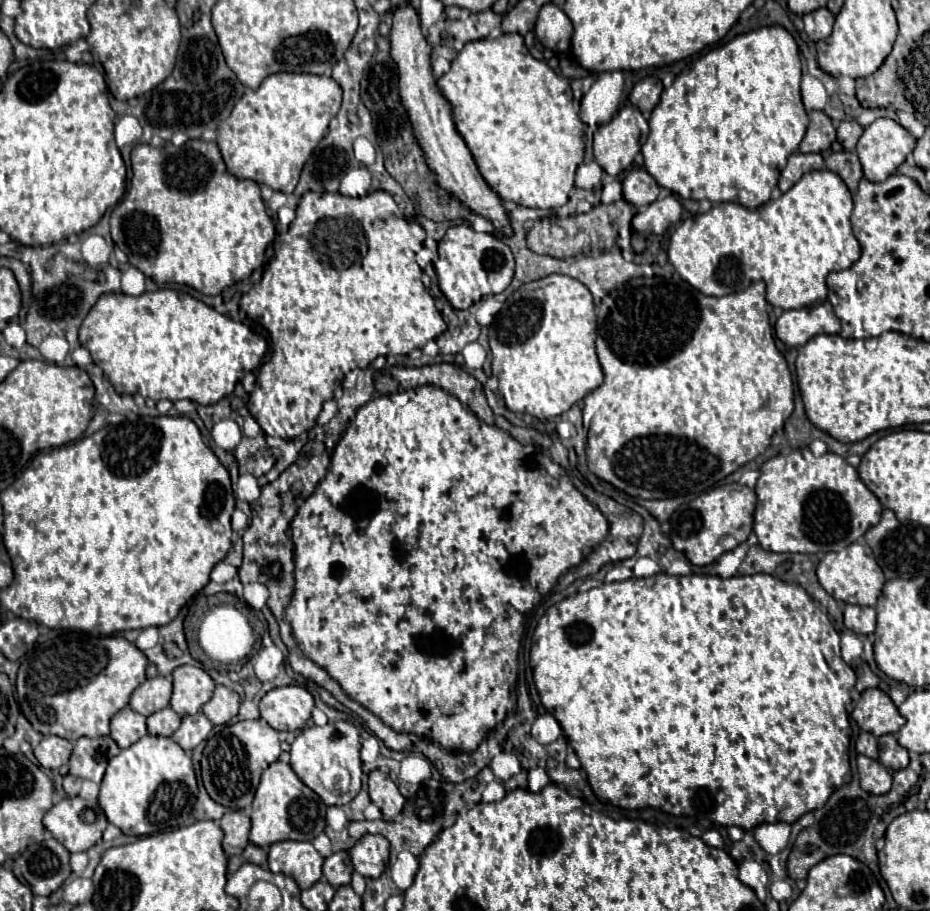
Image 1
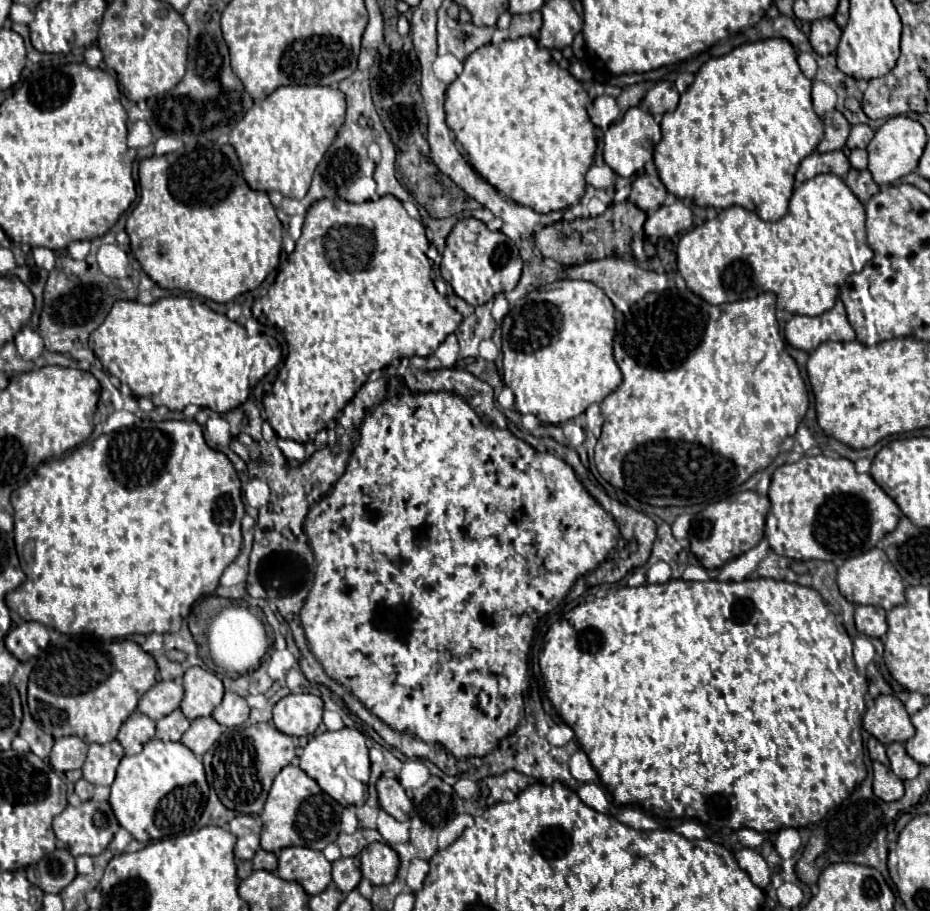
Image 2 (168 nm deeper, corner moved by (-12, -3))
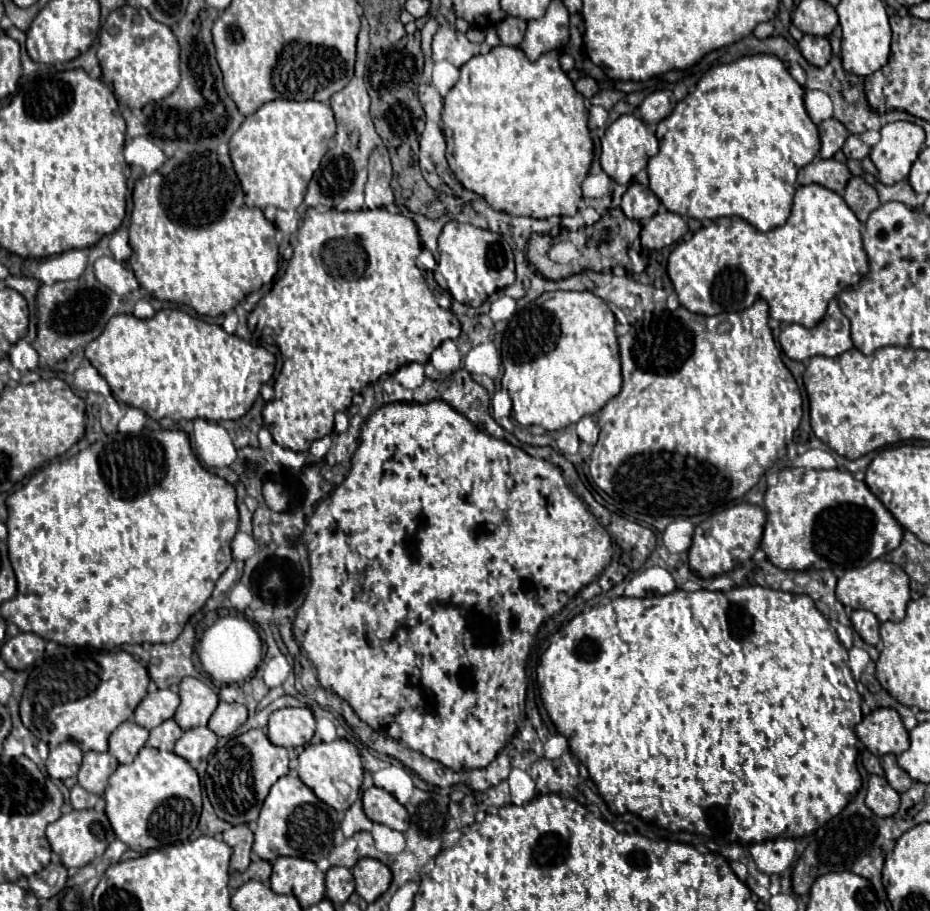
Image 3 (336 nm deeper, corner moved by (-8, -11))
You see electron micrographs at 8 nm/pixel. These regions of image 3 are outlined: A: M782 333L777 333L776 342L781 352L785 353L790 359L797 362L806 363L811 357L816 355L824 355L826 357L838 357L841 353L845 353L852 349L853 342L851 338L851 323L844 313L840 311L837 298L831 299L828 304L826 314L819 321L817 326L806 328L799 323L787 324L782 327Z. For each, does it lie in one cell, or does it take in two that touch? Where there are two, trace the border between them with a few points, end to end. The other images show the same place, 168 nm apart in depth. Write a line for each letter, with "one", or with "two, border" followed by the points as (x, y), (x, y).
A: one

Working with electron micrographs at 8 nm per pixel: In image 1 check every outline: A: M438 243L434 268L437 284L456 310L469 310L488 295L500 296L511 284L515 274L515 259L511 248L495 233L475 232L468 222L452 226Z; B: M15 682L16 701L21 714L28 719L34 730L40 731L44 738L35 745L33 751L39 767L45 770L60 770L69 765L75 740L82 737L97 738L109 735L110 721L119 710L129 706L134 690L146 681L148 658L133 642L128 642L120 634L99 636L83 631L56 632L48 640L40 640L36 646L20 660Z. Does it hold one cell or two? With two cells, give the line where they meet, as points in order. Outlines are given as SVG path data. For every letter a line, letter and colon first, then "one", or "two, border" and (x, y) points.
A: one
B: two, border (44, 736), (46, 734), (59, 735), (73, 743)

